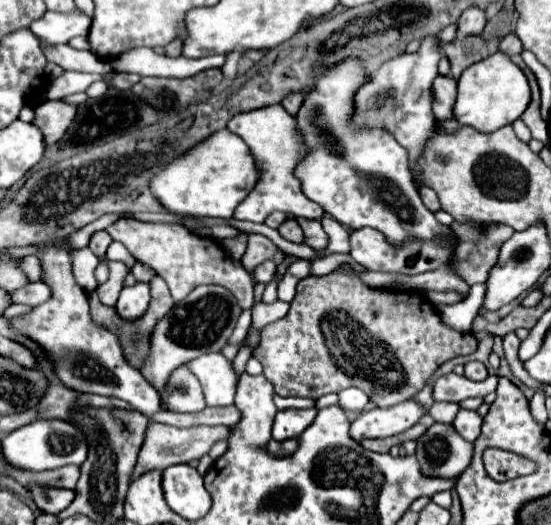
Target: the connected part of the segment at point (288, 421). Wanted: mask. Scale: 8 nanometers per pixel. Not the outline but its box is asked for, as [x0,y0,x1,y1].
[272,408,316,442]

